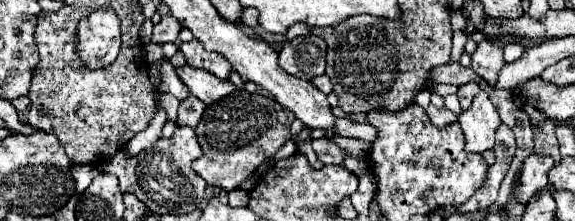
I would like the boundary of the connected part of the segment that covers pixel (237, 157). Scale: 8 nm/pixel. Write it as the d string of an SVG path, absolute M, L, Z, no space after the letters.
M234 91L206 107L196 135L204 155L192 169L212 187L232 191L242 185L264 161L268 161L288 139L294 115L272 97L248 91Z

